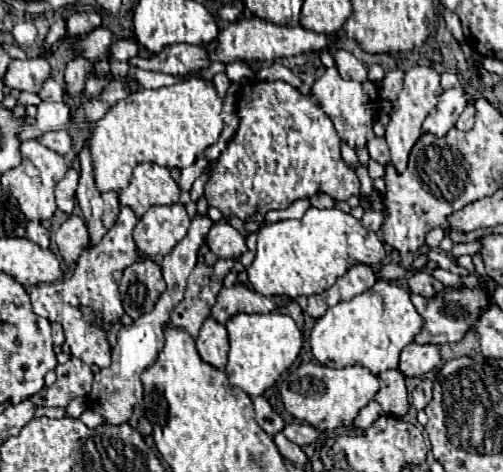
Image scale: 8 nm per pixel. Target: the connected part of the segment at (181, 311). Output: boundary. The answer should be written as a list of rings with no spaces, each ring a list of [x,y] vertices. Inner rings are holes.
[[[217,259],[215,265],[199,263],[187,279],[185,299],[173,309],[171,325],[183,327],[191,337],[197,337],[201,323],[211,315],[211,307],[217,303],[217,295],[223,289],[225,275],[235,265],[233,259]]]

